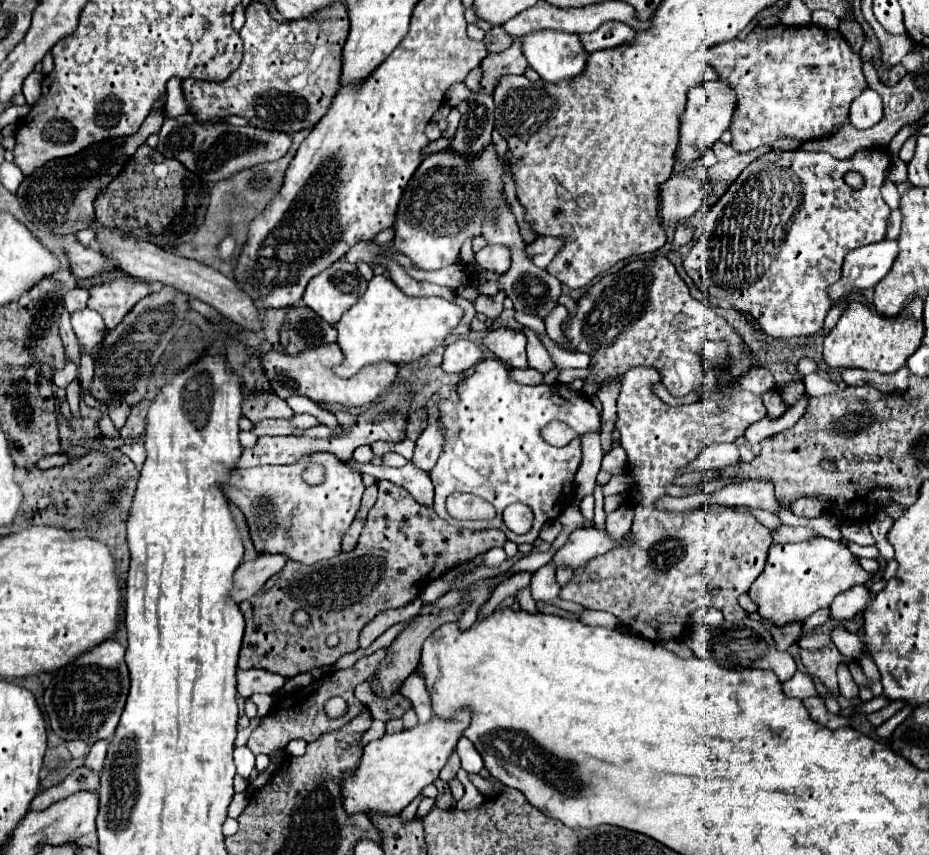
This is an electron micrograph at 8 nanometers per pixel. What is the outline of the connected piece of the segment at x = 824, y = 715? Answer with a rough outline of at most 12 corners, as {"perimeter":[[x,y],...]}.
{"perimeter":[[806,698],[810,718],[826,728],[846,724],[844,718],[832,716],[824,700]]}

